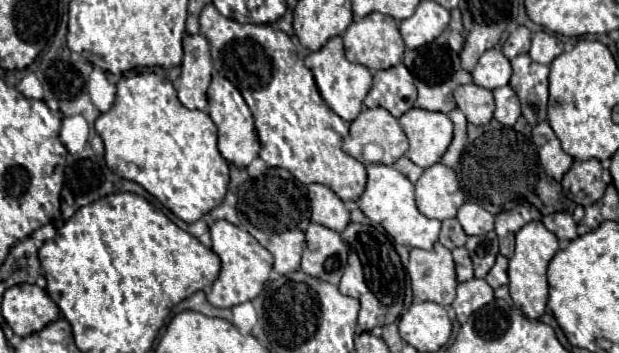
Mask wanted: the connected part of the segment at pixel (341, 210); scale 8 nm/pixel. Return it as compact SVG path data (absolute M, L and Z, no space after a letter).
M309 185L311 201L311 221L325 225L341 233L349 225L349 209L345 203L325 185Z

